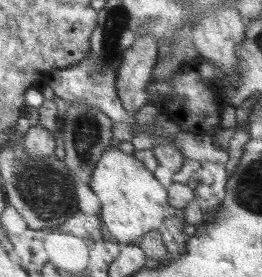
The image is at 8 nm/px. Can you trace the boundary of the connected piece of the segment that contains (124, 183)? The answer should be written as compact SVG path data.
M110 146L97 161L89 187L101 202L101 221L119 243L138 244L149 231L157 231L161 233L161 241L170 259L177 259L185 253L185 243L190 239L183 232L185 212L169 205L168 189L135 156Z

